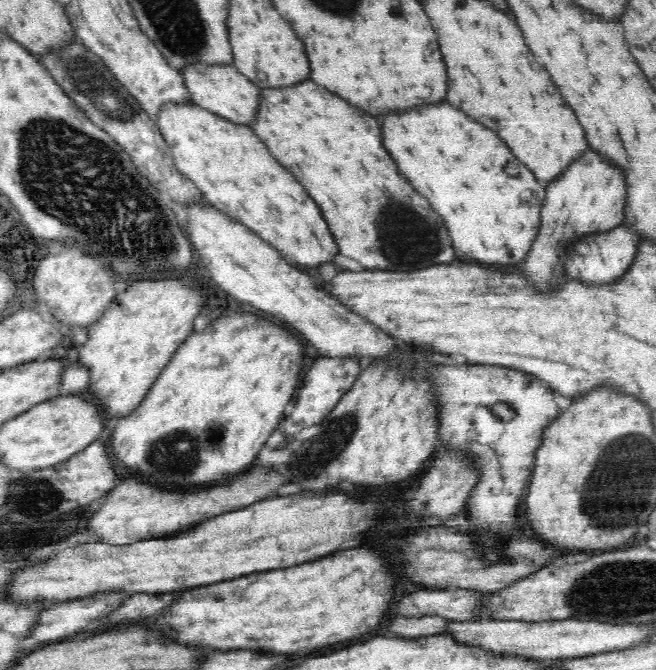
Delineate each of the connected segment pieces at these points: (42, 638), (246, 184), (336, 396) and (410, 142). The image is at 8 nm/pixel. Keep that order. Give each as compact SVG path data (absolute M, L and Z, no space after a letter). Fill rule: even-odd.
M102 594L94 598L86 598L84 602L70 602L64 606L56 606L52 610L44 610L38 614L36 622L30 626L26 640L34 644L60 642L66 636L72 636L76 631L88 626L102 616L106 616L117 607L126 596L121 594Z
M166 105L157 122L166 142L170 145L176 168L192 181L216 210L226 214L232 222L248 228L268 246L272 246L282 260L314 268L318 264L334 262L340 246L322 214L322 208L308 196L306 188L272 158L268 145L246 126L236 126L211 112L195 106Z
M318 358L308 374L302 380L302 386L296 394L294 400L294 410L290 412L290 416L286 416L280 424L278 424L278 432L284 438L292 438L296 432L310 428L314 424L318 424L323 418L326 418L336 403L348 392L355 383L358 374L364 366L352 360L341 361L339 358Z
M448 104L418 110L400 118L390 116L382 120L382 124L386 146L394 156L400 172L406 174L416 192L426 196L432 208L442 216L444 226L450 230L458 252L496 270L514 270L515 266L524 262L540 230L540 208L545 199L546 187L536 182L534 174L528 168L520 170L520 162L510 154L504 142L500 142L500 138L492 130L480 126L478 122L472 122L470 118L460 114L460 110L450 108ZM524 190L532 190L536 196L518 196Z

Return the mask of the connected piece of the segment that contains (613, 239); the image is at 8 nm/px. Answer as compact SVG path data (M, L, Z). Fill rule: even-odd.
M618 226L610 232L601 234L599 237L586 238L575 244L574 252L568 258L568 276L578 280L580 284L592 288L592 286L610 286L620 282L628 268L632 268L636 254L638 254L638 243L628 227Z

